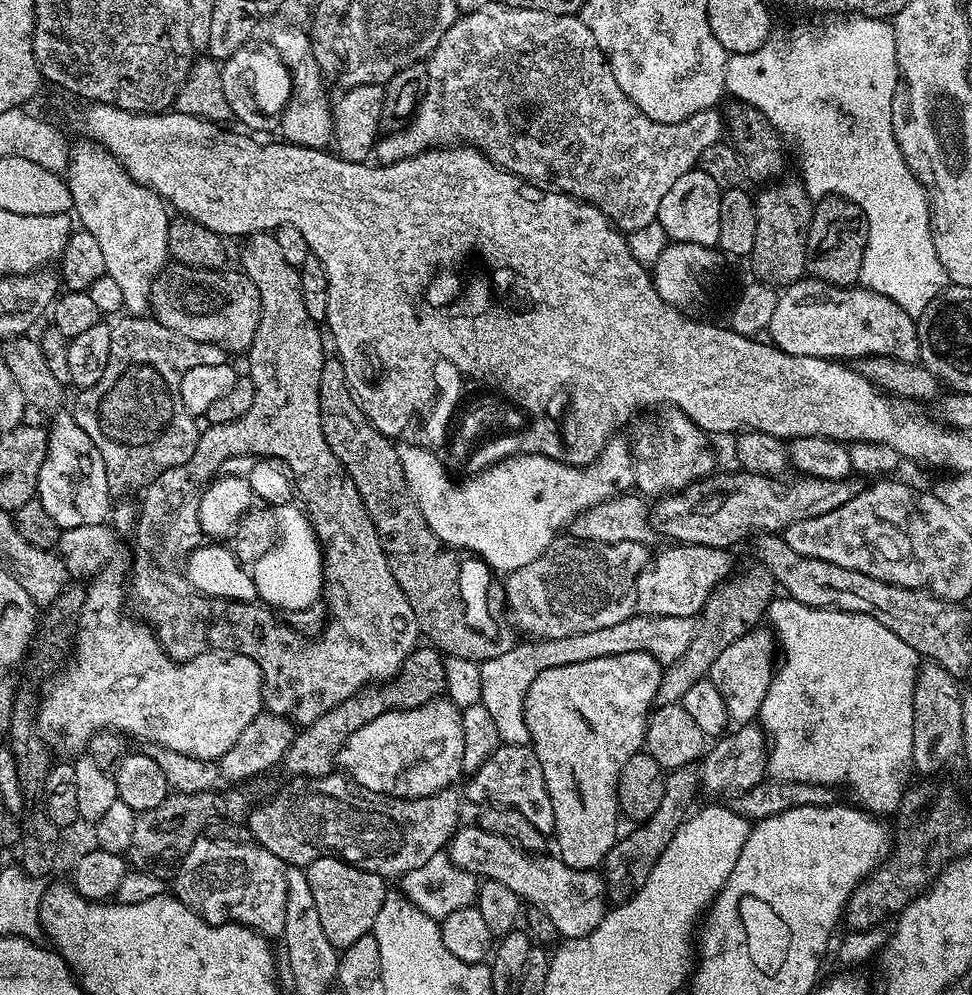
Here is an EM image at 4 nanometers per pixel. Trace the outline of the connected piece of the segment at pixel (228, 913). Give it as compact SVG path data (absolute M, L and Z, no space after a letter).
M201 838L190 846L190 850L180 861L176 872L176 889L174 895L177 900L200 913L209 924L244 924L252 928L265 938L283 937L286 926L286 865L270 850L261 848L255 842L248 844L223 844L220 840Z

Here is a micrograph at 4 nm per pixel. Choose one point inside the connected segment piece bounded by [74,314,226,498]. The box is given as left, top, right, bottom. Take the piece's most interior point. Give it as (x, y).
(134, 414)

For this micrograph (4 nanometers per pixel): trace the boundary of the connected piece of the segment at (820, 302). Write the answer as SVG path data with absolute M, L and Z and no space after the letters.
M805 278L797 284L789 284L776 297L774 315L766 329L771 343L786 354L795 356L813 356L823 360L841 362L857 361L862 356L889 356L895 360L920 359L920 343L916 337L916 320L902 310L890 298L872 292L863 286L840 288L836 284L827 284L815 278Z

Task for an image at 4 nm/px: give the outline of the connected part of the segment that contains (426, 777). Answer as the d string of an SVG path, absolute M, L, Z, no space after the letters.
M441 698L414 710L382 714L350 734L336 763L361 784L365 793L391 794L396 798L434 796L441 788L453 787L464 772L460 713L461 709L449 699Z

